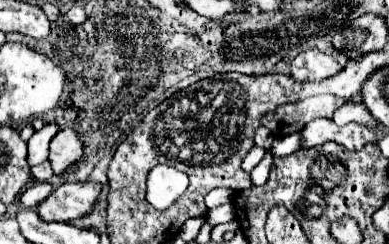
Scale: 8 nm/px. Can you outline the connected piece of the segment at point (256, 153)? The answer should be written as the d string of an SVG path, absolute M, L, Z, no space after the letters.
M254 147L246 157L244 157L244 163L242 163L242 167L250 173L258 163L260 163L260 159L262 159L262 155L264 155L264 151L260 149L260 147Z

